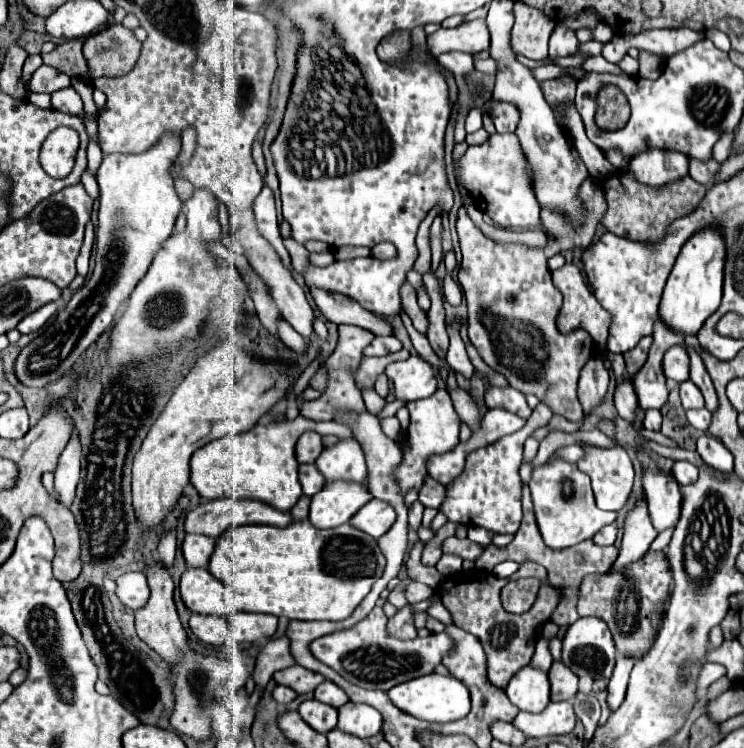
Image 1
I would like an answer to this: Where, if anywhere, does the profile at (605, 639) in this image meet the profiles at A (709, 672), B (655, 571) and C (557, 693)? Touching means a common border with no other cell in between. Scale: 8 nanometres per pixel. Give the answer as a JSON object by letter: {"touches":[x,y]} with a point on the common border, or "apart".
{"A":"apart","B":{"touches":[606,626]},"C":{"touches":[569,668]}}

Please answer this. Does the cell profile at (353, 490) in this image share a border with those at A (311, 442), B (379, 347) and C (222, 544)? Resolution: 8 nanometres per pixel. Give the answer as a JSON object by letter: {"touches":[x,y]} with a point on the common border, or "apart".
{"A":"apart","B":"apart","C":{"touches":[325,528]}}

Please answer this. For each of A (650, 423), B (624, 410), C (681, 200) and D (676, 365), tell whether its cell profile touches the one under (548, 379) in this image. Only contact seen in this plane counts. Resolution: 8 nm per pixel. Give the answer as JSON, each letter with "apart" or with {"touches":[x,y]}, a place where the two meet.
{"A":"apart","B":"apart","C":{"touches":[605,201]},"D":"apart"}

